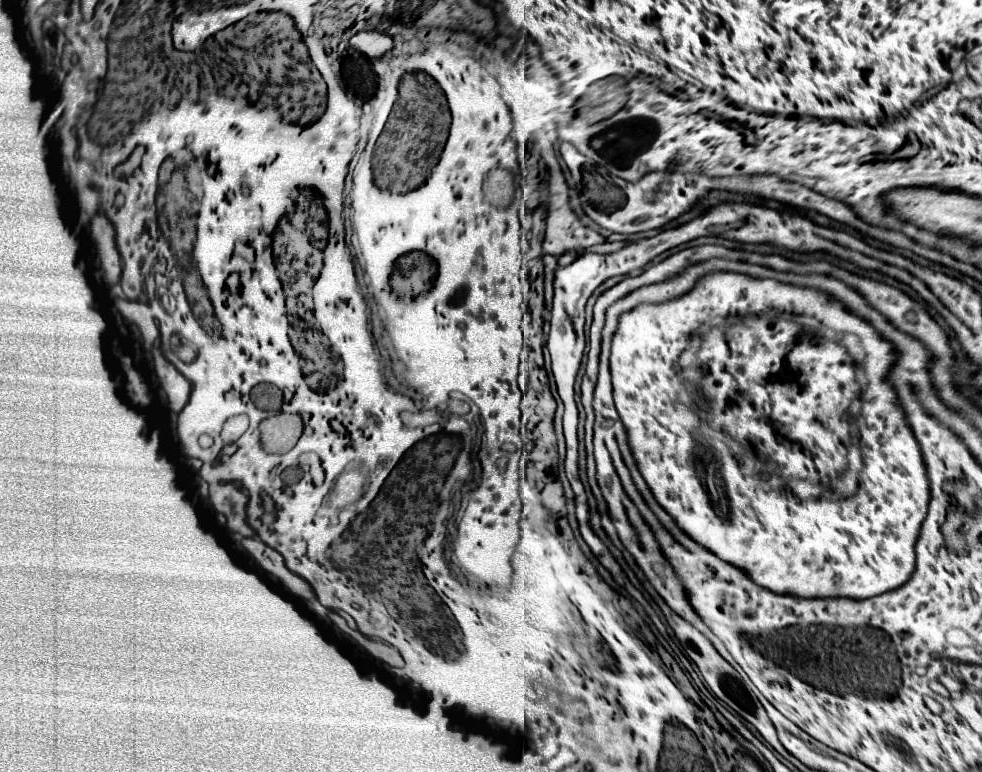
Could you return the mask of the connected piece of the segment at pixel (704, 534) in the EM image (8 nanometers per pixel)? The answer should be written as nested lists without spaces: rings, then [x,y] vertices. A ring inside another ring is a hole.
[[[713,272],[713,274],[709,274],[709,276],[703,276],[703,278],[701,278],[701,280],[699,280],[699,282],[697,282],[697,286],[695,286],[695,288],[693,288],[693,290],[691,290],[691,292],[687,292],[687,294],[685,294],[685,296],[681,296],[681,298],[677,298],[677,300],[673,300],[673,302],[667,302],[667,304],[657,304],[657,306],[655,306],[655,304],[649,304],[649,306],[643,306],[643,304],[641,304],[641,306],[637,306],[637,308],[635,308],[635,310],[631,310],[631,312],[627,312],[627,314],[623,314],[623,316],[621,316],[621,318],[619,318],[619,328],[617,328],[617,332],[615,332],[615,336],[613,336],[613,346],[611,346],[611,376],[613,376],[613,396],[615,396],[615,406],[617,406],[617,410],[619,410],[619,416],[621,416],[621,420],[623,420],[623,424],[625,424],[625,428],[627,428],[627,432],[629,432],[629,444],[631,444],[631,450],[633,450],[633,456],[635,456],[635,460],[637,460],[637,464],[639,464],[639,468],[641,468],[641,472],[643,472],[643,478],[645,478],[645,480],[647,480],[647,484],[649,484],[649,488],[651,488],[651,492],[653,492],[653,496],[655,496],[655,500],[657,500],[657,502],[659,502],[659,504],[661,504],[661,506],[663,506],[663,508],[665,508],[665,510],[667,510],[667,512],[669,512],[669,514],[671,514],[671,516],[673,516],[673,518],[675,518],[675,522],[677,522],[677,524],[679,524],[679,526],[681,526],[681,528],[683,528],[683,530],[685,530],[685,532],[687,532],[687,534],[689,534],[689,536],[691,536],[691,538],[693,538],[693,540],[697,540],[697,542],[699,542],[699,544],[703,544],[703,546],[705,546],[705,548],[709,548],[709,550],[711,550],[711,552],[715,552],[715,554],[717,554],[717,556],[719,556],[719,558],[721,558],[721,560],[727,560],[727,562],[731,562],[731,564],[735,564],[735,566],[739,566],[739,568],[743,568],[743,570],[745,570],[745,572],[747,572],[747,574],[749,574],[749,576],[751,576],[751,578],[753,578],[753,580],[755,580],[755,582],[757,582],[757,584],[763,584],[763,588],[769,588],[769,590],[773,590],[773,592],[777,592],[777,594],[797,594],[797,596],[803,596],[803,598],[827,598],[827,596],[849,596],[849,598],[857,598],[857,600],[859,600],[859,598],[867,598],[867,596],[875,596],[875,594],[883,594],[883,592],[887,592],[887,590],[891,590],[891,588],[897,588],[897,586],[899,586],[899,584],[903,584],[903,582],[907,582],[907,578],[909,578],[909,576],[911,576],[911,572],[913,572],[913,570],[915,570],[915,556],[901,556],[901,552],[915,552],[915,550],[913,550],[913,546],[915,546],[915,540],[917,540],[917,536],[919,536],[919,528],[921,528],[921,522],[923,522],[923,518],[925,518],[925,514],[927,514],[927,500],[929,500],[929,488],[927,488],[927,476],[925,476],[925,468],[923,468],[923,458],[921,458],[921,452],[919,452],[919,446],[917,446],[917,440],[915,440],[915,437],[914,437],[914,434],[913,434],[913,432],[912,432],[912,430],[911,430],[911,427],[910,427],[910,426],[909,426],[909,423],[908,423],[908,422],[907,422],[907,420],[906,420],[906,418],[905,418],[905,414],[904,414],[904,412],[903,412],[903,409],[902,409],[902,408],[901,408],[901,405],[900,405],[900,402],[899,402],[899,400],[897,400],[897,396],[895,396],[895,392],[893,392],[893,386],[892,386],[892,385],[891,385],[891,384],[889,384],[889,382],[888,382],[888,383],[887,383],[887,376],[888,376],[888,375],[889,375],[889,372],[890,372],[890,369],[891,369],[891,367],[892,367],[892,365],[893,365],[893,364],[894,364],[894,362],[895,362],[895,361],[896,361],[896,359],[897,359],[897,355],[896,355],[896,354],[895,354],[895,350],[893,350],[893,345],[892,345],[892,344],[889,344],[889,342],[887,342],[887,341],[886,341],[886,340],[883,340],[883,338],[881,338],[881,336],[879,336],[879,334],[877,334],[877,331],[876,331],[876,330],[875,330],[875,329],[874,329],[874,328],[873,328],[873,327],[872,327],[872,326],[871,326],[871,325],[870,325],[870,324],[867,324],[867,322],[865,322],[865,320],[863,320],[863,319],[862,319],[862,318],[859,318],[859,316],[856,316],[856,315],[854,315],[854,314],[852,314],[852,313],[848,313],[848,311],[846,311],[846,310],[845,310],[845,308],[844,308],[844,305],[843,305],[843,304],[842,304],[842,303],[841,303],[841,302],[839,302],[839,301],[838,301],[838,300],[836,300],[836,299],[835,299],[835,298],[833,298],[833,297],[831,297],[831,296],[830,296],[830,295],[829,295],[829,294],[827,294],[827,293],[825,293],[825,292],[823,292],[823,291],[820,291],[820,290],[817,290],[817,289],[813,289],[813,288],[797,288],[797,286],[787,286],[787,284],[781,284],[781,282],[775,282],[775,280],[757,280],[757,278],[749,278],[749,276],[743,276],[743,274],[727,274],[727,272]],[[717,316],[727,316],[727,317],[730,317],[730,318],[729,318],[729,324],[728,324],[728,325],[727,325],[727,327],[730,327],[730,326],[731,326],[731,325],[735,325],[735,326],[731,326],[731,328],[713,328],[713,330],[711,330],[711,332],[709,332],[709,334],[705,334],[705,336],[703,336],[703,342],[701,342],[701,362],[703,362],[703,368],[705,368],[705,374],[707,374],[707,378],[705,378],[705,380],[703,380],[703,386],[701,386],[701,392],[699,392],[699,388],[695,388],[695,386],[693,386],[693,384],[691,384],[691,382],[687,382],[687,380],[683,380],[683,378],[681,378],[681,376],[679,376],[679,370],[681,370],[681,368],[679,368],[679,358],[681,358],[681,354],[683,354],[683,352],[685,352],[685,350],[687,350],[687,348],[689,348],[689,340],[691,340],[691,336],[693,336],[693,332],[697,332],[697,330],[699,330],[699,328],[701,328],[701,324],[703,324],[703,322],[707,322],[707,320],[713,320],[713,318],[717,318]],[[859,339],[860,339],[860,342],[862,342],[862,344],[863,344],[863,347],[864,347],[864,348],[865,348],[865,350],[866,350],[866,351],[867,351],[867,354],[866,354],[866,357],[865,357],[865,359],[864,359],[864,361],[863,361],[863,362],[861,362],[861,363],[860,363],[860,364],[858,364],[858,365],[860,365],[860,366],[861,366],[861,367],[862,367],[862,368],[863,368],[863,372],[864,372],[864,374],[865,374],[865,375],[866,375],[866,376],[867,376],[867,379],[868,379],[868,383],[869,383],[869,384],[868,384],[868,387],[867,387],[867,389],[866,389],[866,390],[865,390],[865,391],[864,391],[864,392],[863,392],[863,393],[861,393],[861,394],[859,394],[859,384],[858,384],[858,383],[859,383],[859,379],[856,379],[856,380],[855,380],[855,369],[854,369],[854,368],[852,368],[852,364],[851,364],[851,363],[852,363],[852,362],[853,362],[853,359],[852,359],[852,358],[849,358],[849,355],[850,355],[850,356],[853,356],[853,357],[855,357],[855,353],[854,353],[854,352],[855,352],[855,351],[859,351]],[[841,360],[845,360],[845,366],[841,366],[841,368],[835,368],[835,364],[833,364],[833,362],[841,362]],[[858,394],[859,394],[859,404],[861,404],[861,410],[859,410],[859,414],[857,414],[857,416],[855,416],[855,420],[853,420],[853,417],[852,417],[852,414],[851,414],[851,412],[850,412],[850,409],[849,409],[849,408],[850,408],[850,406],[851,406],[851,404],[852,404],[852,403],[853,403],[853,402],[854,402],[854,401],[856,401],[856,400],[857,400],[857,399],[858,399]],[[689,414],[693,414],[693,416],[695,416],[695,414],[701,414],[701,416],[707,416],[707,422],[709,422],[709,424],[711,424],[711,426],[710,426],[710,425],[709,425],[709,424],[708,424],[708,426],[709,426],[709,427],[710,427],[710,429],[711,429],[711,430],[712,430],[712,431],[713,431],[713,434],[714,434],[714,435],[715,435],[715,437],[716,437],[716,438],[712,438],[712,437],[714,437],[714,435],[710,435],[710,438],[707,438],[707,436],[705,436],[705,434],[703,434],[703,433],[706,433],[706,432],[701,432],[701,428],[699,428],[699,426],[687,426],[687,424],[685,424],[685,416],[689,416]],[[852,421],[853,421],[853,424],[855,424],[855,426],[857,426],[857,430],[859,430],[859,434],[857,434],[857,436],[859,436],[859,447],[855,447],[855,445],[854,445],[854,447],[853,447],[853,444],[852,444],[852,445],[851,445],[851,447],[849,447],[849,449],[848,449],[848,459],[849,459],[849,464],[848,464],[848,468],[847,468],[847,469],[846,469],[846,471],[845,471],[845,472],[843,472],[843,473],[842,473],[842,474],[840,474],[840,475],[839,475],[839,476],[838,476],[838,477],[837,477],[837,478],[836,478],[836,476],[837,476],[837,472],[841,472],[841,470],[843,470],[843,468],[845,468],[845,466],[847,466],[847,450],[845,450],[845,448],[847,448],[847,447],[848,447],[848,446],[850,446],[850,444],[851,444],[851,442],[852,442],[852,439],[854,439],[854,435],[853,435],[853,433],[852,433]],[[732,438],[735,438],[735,440],[747,440],[747,442],[749,442],[749,444],[751,444],[751,446],[753,446],[753,448],[755,448],[755,450],[759,450],[759,452],[763,452],[763,454],[767,454],[767,456],[769,456],[769,458],[771,458],[771,460],[773,460],[773,462],[771,462],[771,464],[769,464],[769,466],[763,466],[763,464],[761,464],[761,463],[758,463],[758,465],[757,465],[757,472],[758,472],[758,473],[759,473],[759,474],[755,474],[755,476],[743,476],[743,472],[741,472],[741,468],[739,468],[739,466],[737,466],[737,460],[735,460],[735,456],[733,456],[733,452],[731,452],[731,448],[729,448],[729,446],[728,446],[728,442],[729,442],[729,439],[732,439]],[[765,476],[767,476],[767,477],[768,477],[768,478],[772,478],[772,477],[774,477],[774,476],[778,476],[778,477],[780,477],[780,478],[781,478],[781,479],[783,479],[783,480],[785,480],[785,481],[788,481],[788,480],[789,480],[789,479],[790,479],[790,478],[792,478],[792,477],[796,477],[796,478],[800,478],[800,479],[808,479],[808,480],[810,480],[810,481],[812,481],[812,482],[813,482],[813,483],[821,483],[821,484],[823,484],[823,485],[824,485],[824,486],[827,486],[827,487],[831,487],[831,481],[832,481],[832,479],[834,479],[834,478],[836,478],[836,479],[835,479],[835,481],[833,481],[833,483],[832,483],[832,485],[833,485],[833,488],[834,488],[834,490],[831,490],[831,489],[824,489],[824,487],[823,487],[823,486],[822,486],[822,485],[813,485],[813,484],[812,484],[812,483],[811,483],[811,482],[809,482],[809,481],[806,481],[806,480],[800,480],[800,479],[796,479],[796,478],[792,478],[792,479],[791,479],[791,480],[790,480],[790,482],[789,482],[789,486],[790,486],[790,488],[791,488],[791,490],[763,490],[763,488],[765,488],[765,484],[767,484],[767,482],[769,482],[769,480],[767,480],[767,478],[765,478]]]

